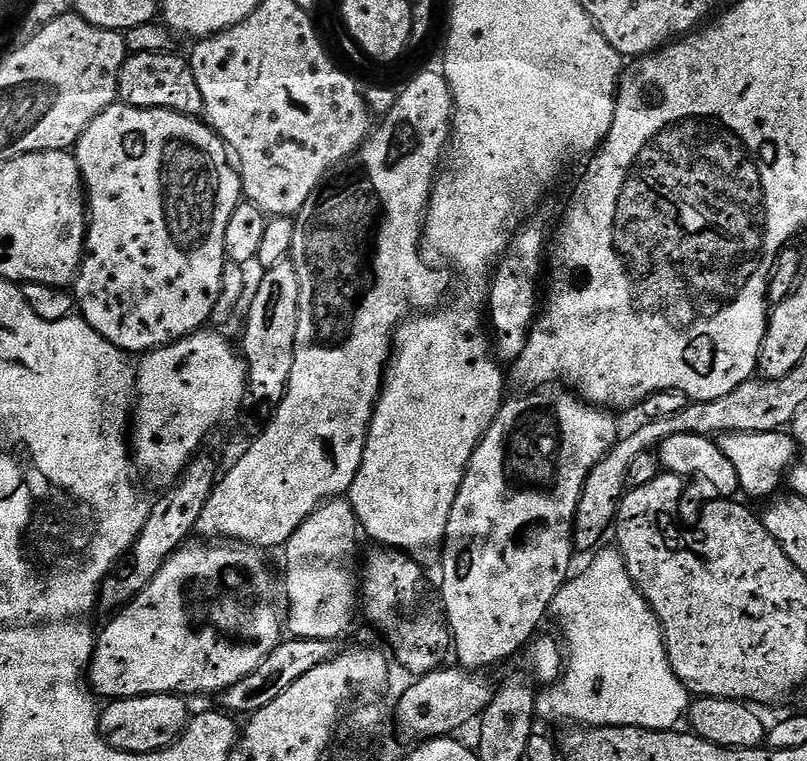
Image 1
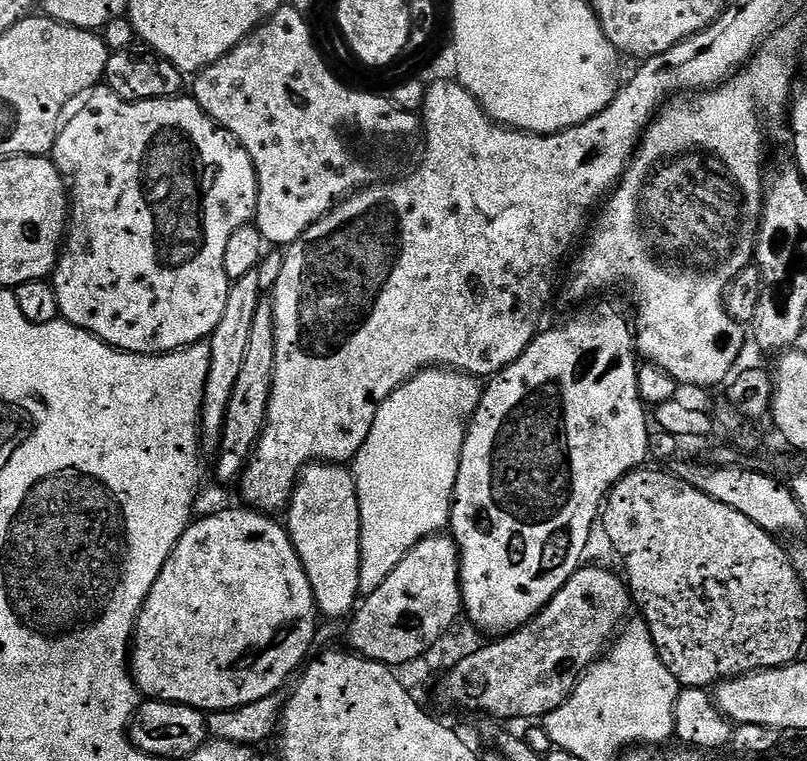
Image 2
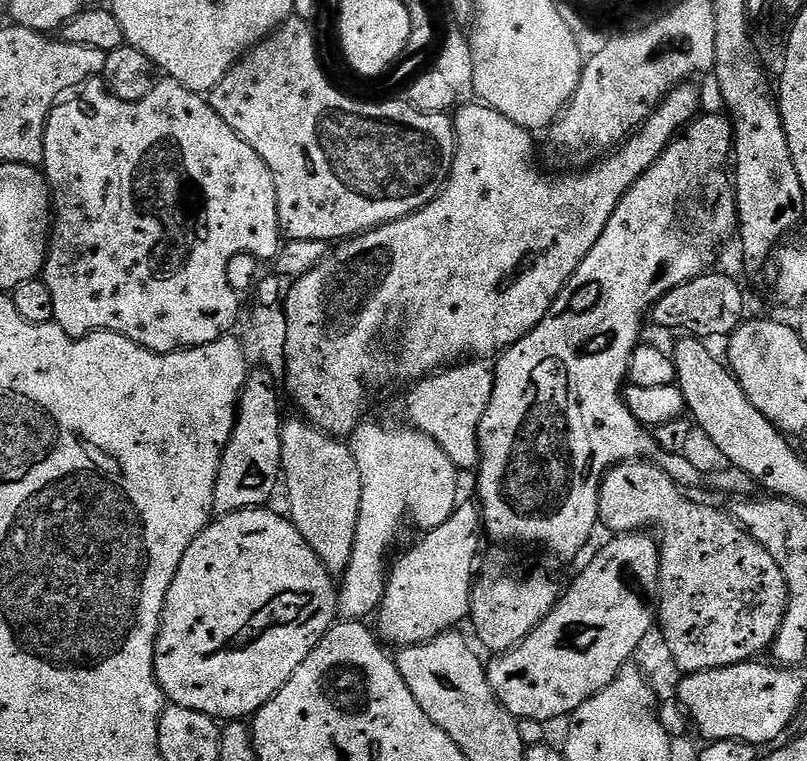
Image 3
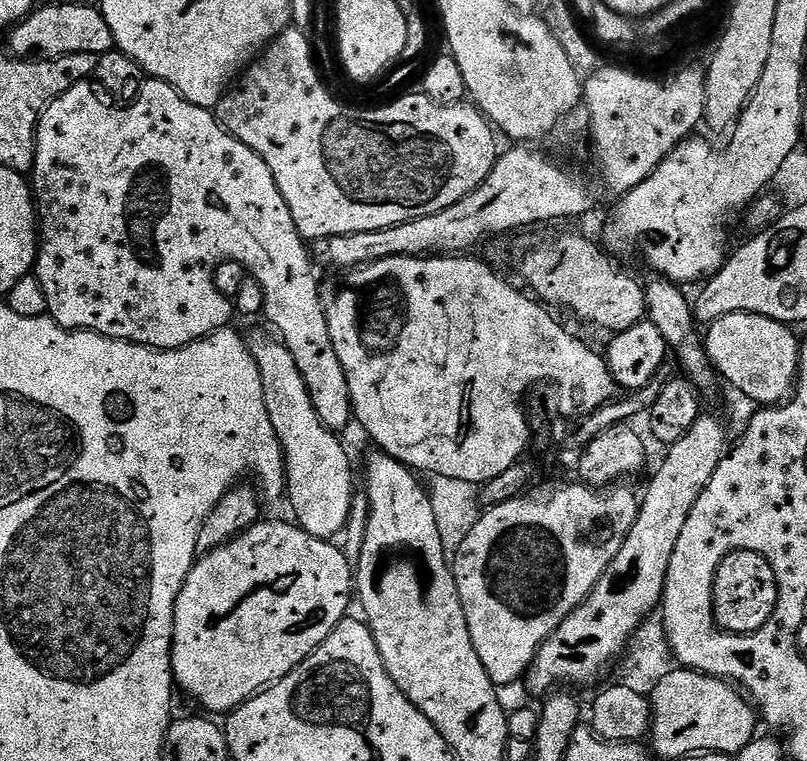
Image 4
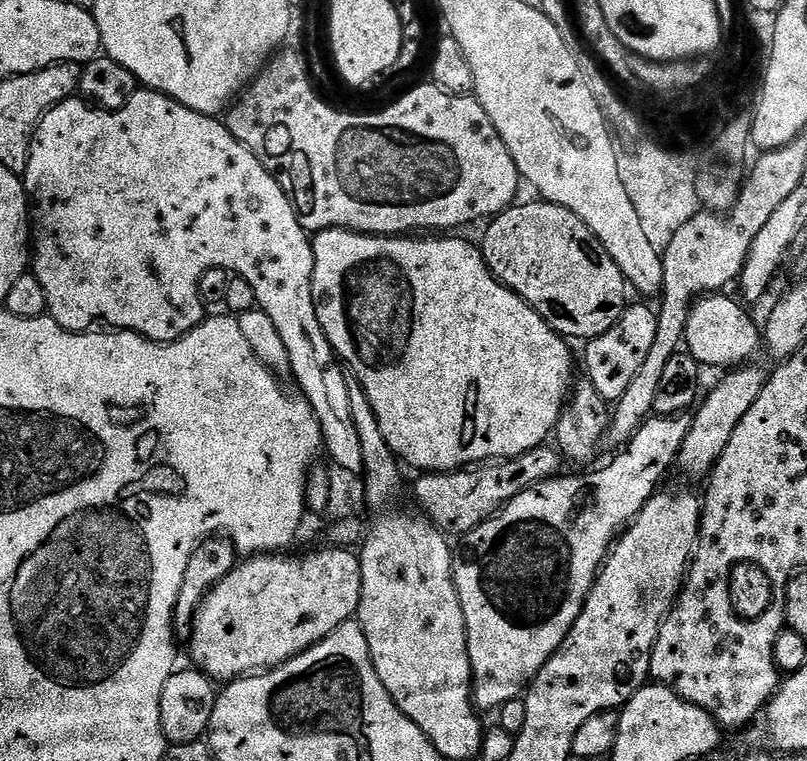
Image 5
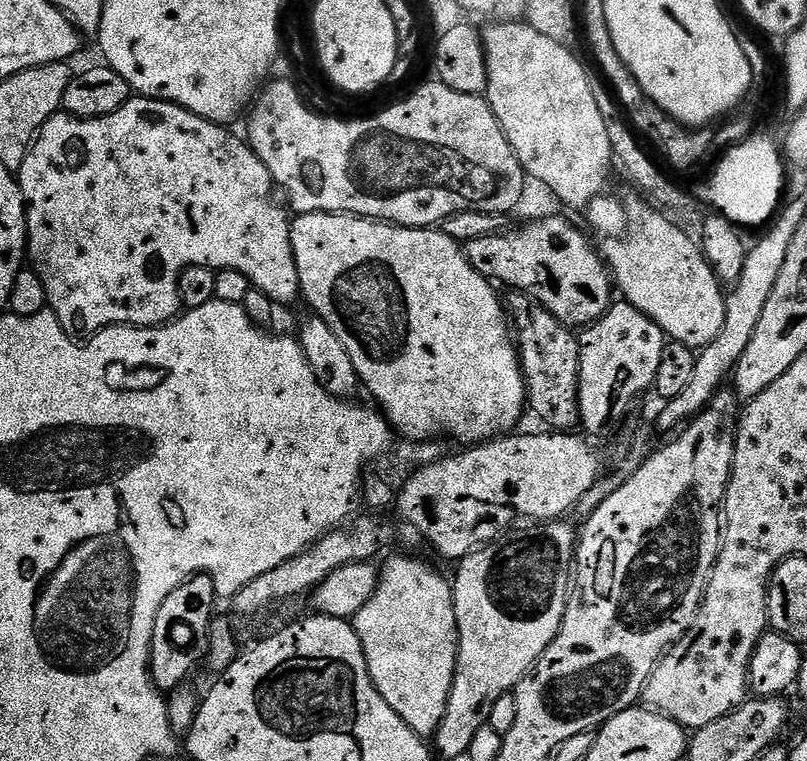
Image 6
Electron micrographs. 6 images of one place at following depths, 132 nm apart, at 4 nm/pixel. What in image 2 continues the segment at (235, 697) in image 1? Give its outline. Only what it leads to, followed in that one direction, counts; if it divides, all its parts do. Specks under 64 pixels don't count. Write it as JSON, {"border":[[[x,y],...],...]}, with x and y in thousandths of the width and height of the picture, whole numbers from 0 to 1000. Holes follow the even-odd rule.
{"border":[[[542,702],[518,714],[485,750],[468,774],[450,787],[435,811],[430,850],[456,867],[492,878],[525,862],[571,811],[570,724],[565,711]]]}

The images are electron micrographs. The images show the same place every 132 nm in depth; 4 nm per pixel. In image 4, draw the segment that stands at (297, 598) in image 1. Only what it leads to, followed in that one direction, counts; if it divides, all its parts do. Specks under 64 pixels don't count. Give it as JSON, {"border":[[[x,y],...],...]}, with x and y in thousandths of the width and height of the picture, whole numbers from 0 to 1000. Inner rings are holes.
{"border":[[[327,436],[306,438],[305,451],[325,497],[330,544],[335,544],[335,555],[340,555],[340,570],[344,570],[352,593],[354,657],[362,661],[366,687],[389,707],[411,710],[430,695],[431,677],[436,673],[436,604],[423,574],[394,549],[394,539],[389,539],[389,528],[384,528],[384,512],[379,512],[379,501],[364,476],[364,465],[359,465],[351,447],[337,442]]]}

